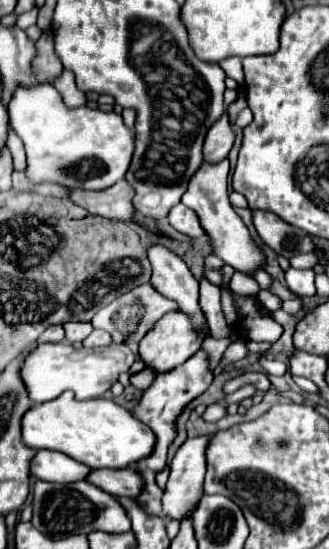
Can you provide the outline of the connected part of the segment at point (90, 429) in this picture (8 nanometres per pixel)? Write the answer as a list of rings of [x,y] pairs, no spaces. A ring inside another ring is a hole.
[[[61,393],[55,401],[47,401],[43,405],[33,405],[21,421],[21,431],[23,431],[23,443],[27,447],[35,449],[59,449],[67,453],[75,461],[83,461],[83,465],[91,469],[101,469],[101,467],[111,467],[111,469],[125,469],[133,465],[135,461],[147,457],[155,445],[155,435],[153,431],[135,419],[125,407],[117,405],[113,399],[107,397],[95,397],[87,401],[75,399],[73,393]]]

